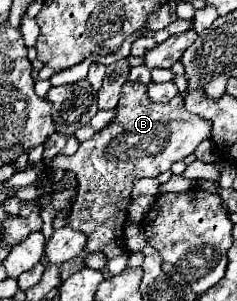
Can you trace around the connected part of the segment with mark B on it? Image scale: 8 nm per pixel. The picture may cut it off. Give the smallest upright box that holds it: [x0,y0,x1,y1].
[51,81,211,281]

